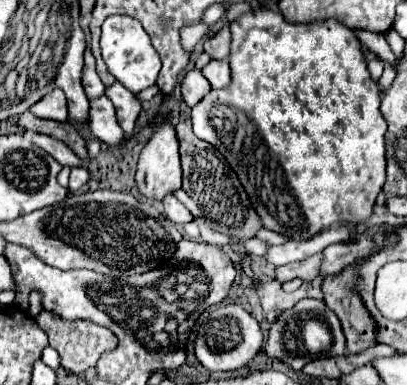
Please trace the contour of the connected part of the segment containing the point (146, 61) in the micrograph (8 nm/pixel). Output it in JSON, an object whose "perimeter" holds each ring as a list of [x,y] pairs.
{"perimeter":[[[109,16],[103,22],[103,32],[101,32],[101,50],[103,50],[103,60],[109,68],[109,72],[133,94],[153,86],[157,82],[157,74],[161,70],[161,60],[155,54],[151,40],[147,32],[143,30],[141,22],[129,16]]]}

